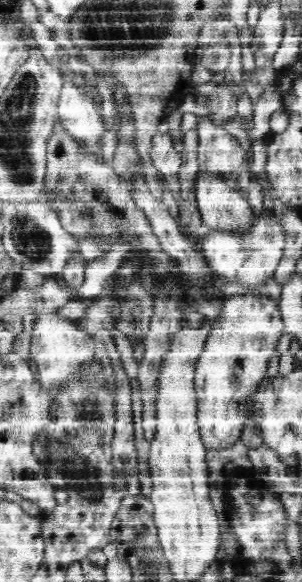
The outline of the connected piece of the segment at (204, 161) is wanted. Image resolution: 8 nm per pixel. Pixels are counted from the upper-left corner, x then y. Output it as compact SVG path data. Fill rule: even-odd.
M202 119L198 124L199 171L233 184L233 175L245 166L245 148L223 127L213 126L208 120Z

